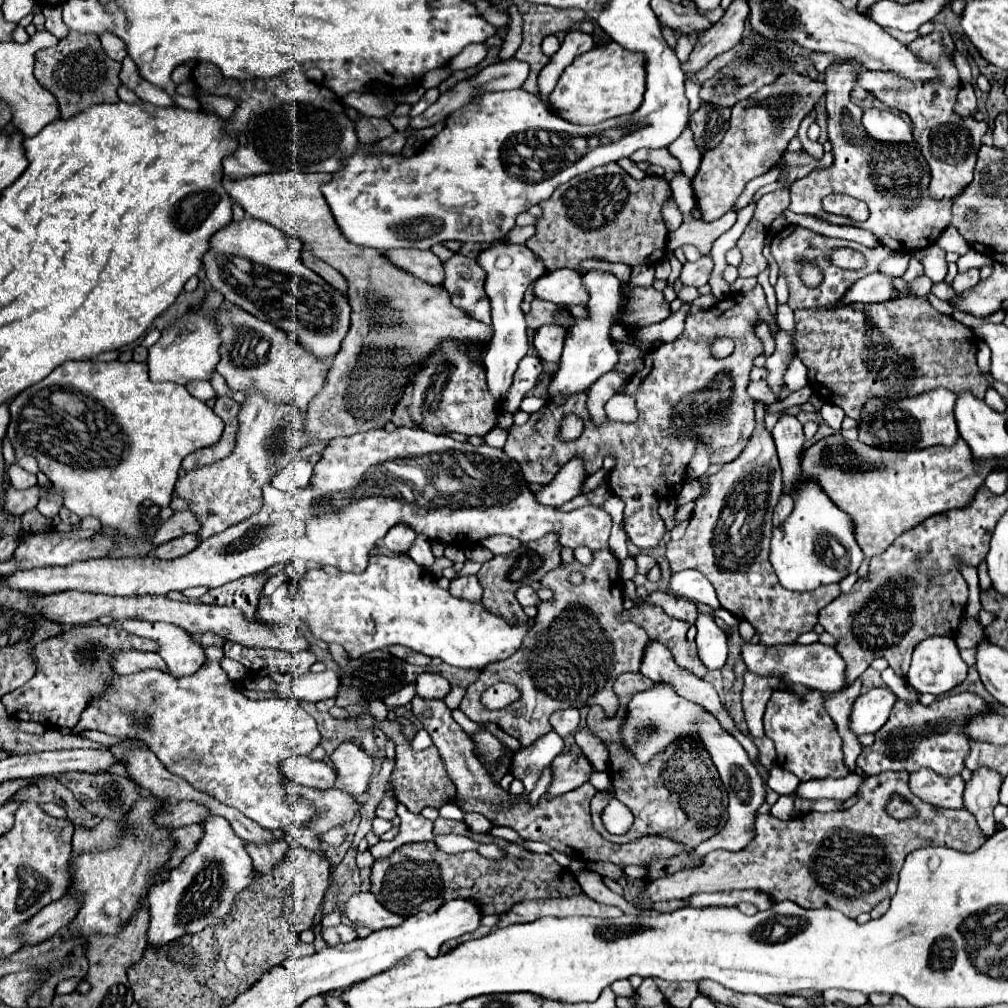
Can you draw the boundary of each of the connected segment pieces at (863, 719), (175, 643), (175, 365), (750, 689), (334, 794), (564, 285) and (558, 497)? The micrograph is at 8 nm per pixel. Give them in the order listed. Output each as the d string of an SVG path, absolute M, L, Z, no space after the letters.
M875 687L859 695L851 711L851 729L855 731L855 735L879 731L895 703L897 695L887 687Z
M127 619L121 623L121 627L139 637L157 641L161 645L159 655L165 659L173 677L193 675L205 661L203 649L197 643L193 643L191 635L185 633L181 627L167 623L149 623L139 619Z
M199 311L187 313L183 319L175 323L175 329L169 327L163 331L161 339L153 347L149 347L149 355L147 355L149 377L153 381L173 381L179 385L185 385L187 381L193 379L209 381L211 373L215 371L215 365L219 363L219 345L221 345L213 315L215 311L207 315Z
M745 673L745 687L743 687L743 711L749 733L753 739L763 739L763 713L771 691L779 687L779 679L759 679L759 675Z
M291 783L291 787L287 787L287 791L291 791L291 795L305 795L319 807L319 823L315 823L315 827L311 827L317 835L321 835L337 825L353 821L355 813L359 813L359 809L361 809L361 801L355 795L349 795L341 789L315 791L315 789L299 787L297 783Z
M555 269L541 275L533 283L533 295L557 305L583 305L583 299L587 299L579 283L579 273L573 269Z
M581 455L571 457L555 475L551 483L547 483L535 497L539 503L547 505L563 505L571 501L573 497L581 495L581 487L587 479L587 469L585 469L585 459Z

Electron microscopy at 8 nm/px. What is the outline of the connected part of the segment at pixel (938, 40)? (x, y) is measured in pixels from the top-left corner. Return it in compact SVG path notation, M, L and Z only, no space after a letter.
M935 29L927 37L917 37L913 43L909 43L909 51L915 53L915 57L923 63L931 63L937 71L937 77L929 81L911 81L903 75L897 75L895 71L865 71L863 75L859 75L859 85L871 91L887 109L897 109L909 115L909 119L913 121L915 143L931 169L931 199L953 199L967 187L967 183L971 183L977 153L983 145L981 137L987 133L989 127L987 121L961 117L953 109L957 93L961 89L961 79L951 61L955 45L947 31Z

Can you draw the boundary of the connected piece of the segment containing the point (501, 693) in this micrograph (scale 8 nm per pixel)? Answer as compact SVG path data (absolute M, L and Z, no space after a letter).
M497 683L497 685L491 685L489 689L483 691L481 703L485 709L501 709L503 705L509 705L517 697L519 697L517 687L507 685L507 683Z

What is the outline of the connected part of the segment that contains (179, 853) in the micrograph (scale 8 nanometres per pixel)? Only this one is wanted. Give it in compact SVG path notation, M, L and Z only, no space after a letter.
M195 823L195 825L179 827L179 829L173 831L173 837L177 839L177 847L175 847L175 851L173 851L173 857L171 857L169 869L179 867L179 863L181 863L191 851L195 851L197 843L199 843L201 837L203 837L203 825Z

